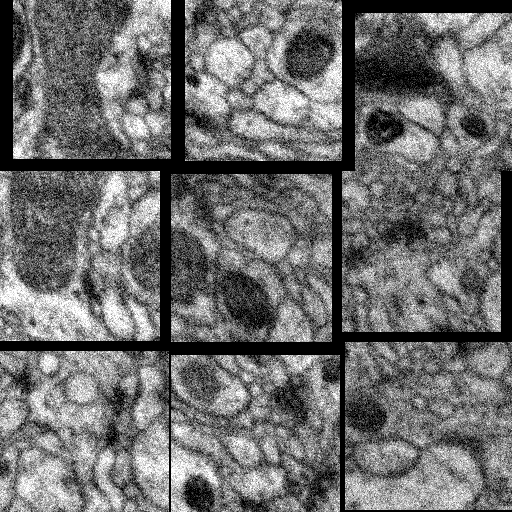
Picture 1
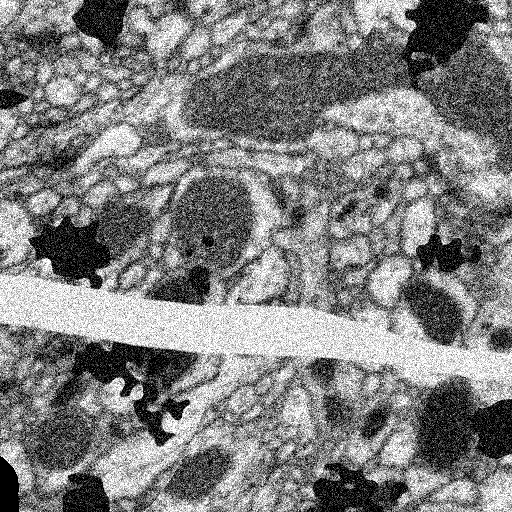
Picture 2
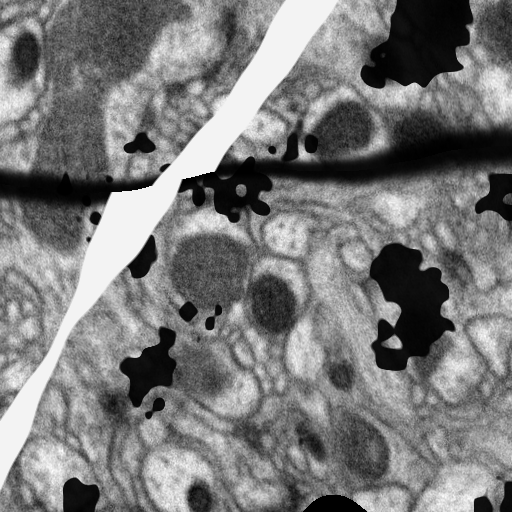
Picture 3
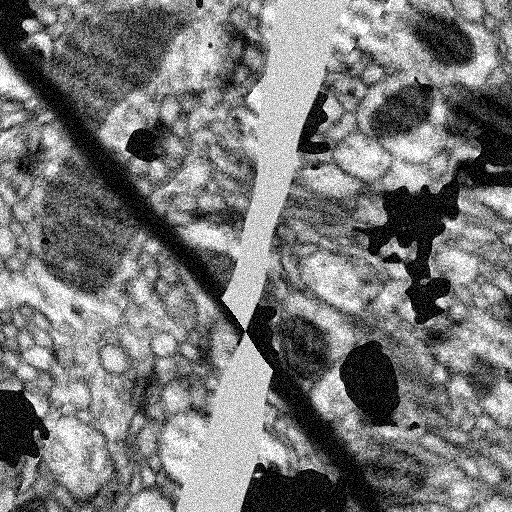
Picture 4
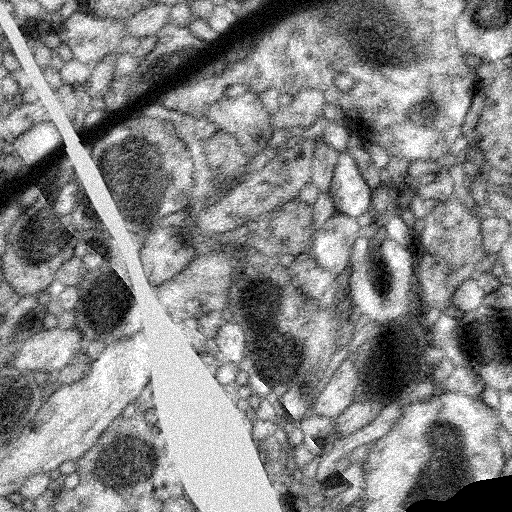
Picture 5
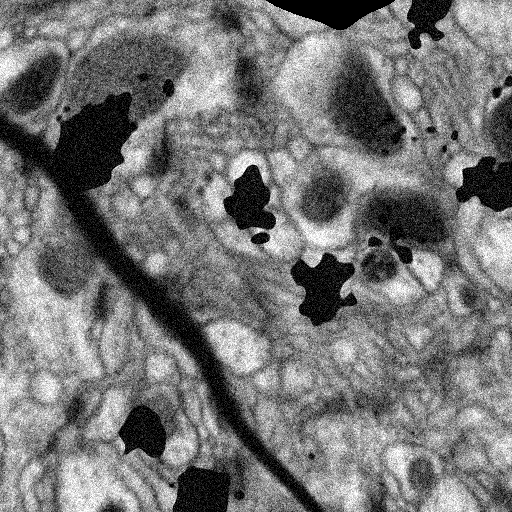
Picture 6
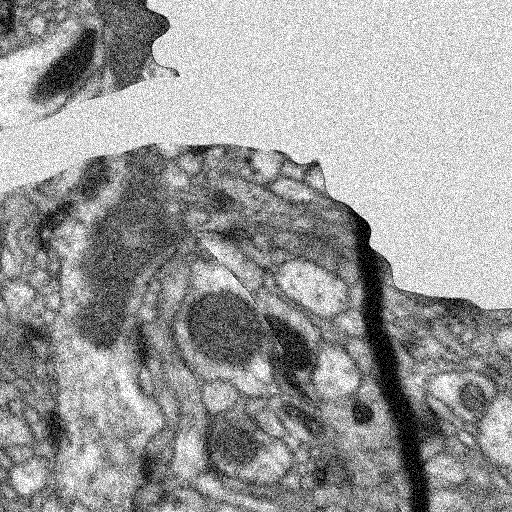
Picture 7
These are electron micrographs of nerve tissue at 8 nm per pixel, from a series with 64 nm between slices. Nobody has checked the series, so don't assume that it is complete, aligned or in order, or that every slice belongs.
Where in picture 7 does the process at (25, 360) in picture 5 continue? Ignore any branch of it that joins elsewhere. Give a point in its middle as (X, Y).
(338, 374)

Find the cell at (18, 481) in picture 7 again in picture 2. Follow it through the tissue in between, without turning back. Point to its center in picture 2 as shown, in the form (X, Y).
(60, 91)

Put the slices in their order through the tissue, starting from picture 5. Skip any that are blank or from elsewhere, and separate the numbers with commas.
5, 2, 3, 4, 1, 6, 7

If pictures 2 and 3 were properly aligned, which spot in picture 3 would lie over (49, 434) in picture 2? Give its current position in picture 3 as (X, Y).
(350, 461)

